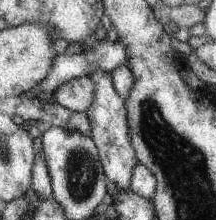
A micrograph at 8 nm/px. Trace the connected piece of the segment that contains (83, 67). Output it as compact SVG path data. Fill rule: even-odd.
M102 36L89 50L82 50L71 56L64 54L55 56L53 68L47 74L47 78L43 78L43 81L39 82L33 90L23 92L19 98L36 99L37 94L53 93L68 80L89 77L89 74L97 68L101 68L103 72L110 75L113 70L117 70L117 66L123 66L123 64L129 64L125 46L119 44L119 41L108 42L107 38Z

